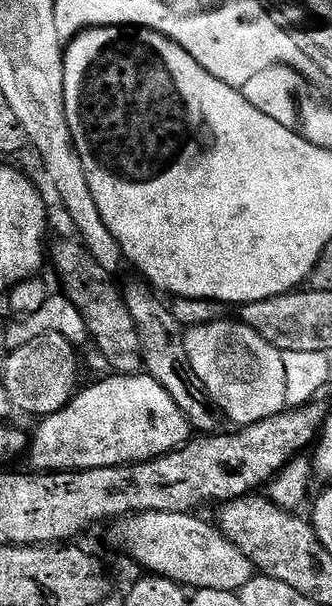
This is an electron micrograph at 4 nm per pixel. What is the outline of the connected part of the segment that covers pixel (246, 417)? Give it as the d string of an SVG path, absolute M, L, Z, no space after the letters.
M242 319L227 320L187 329L185 351L189 351L189 363L193 363L197 379L201 379L216 409L232 421L232 426L261 423L261 419L269 419L288 408L283 354Z

